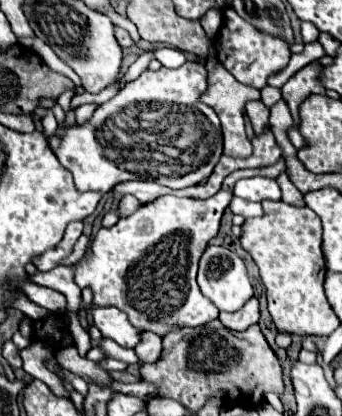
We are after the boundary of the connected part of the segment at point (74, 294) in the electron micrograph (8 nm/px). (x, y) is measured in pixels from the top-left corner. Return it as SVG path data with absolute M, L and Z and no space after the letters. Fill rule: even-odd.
M55 267L45 273L35 273L29 277L29 281L35 281L35 285L55 289L67 297L67 311L79 313L81 305L81 289L77 289L73 281L73 267Z

